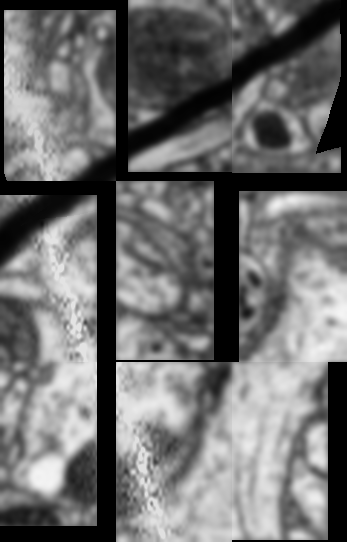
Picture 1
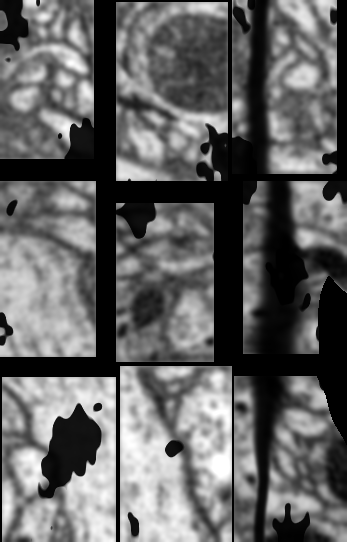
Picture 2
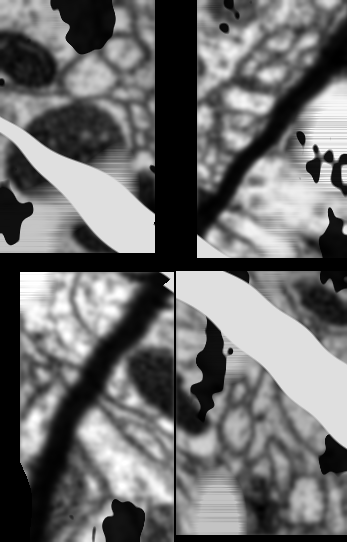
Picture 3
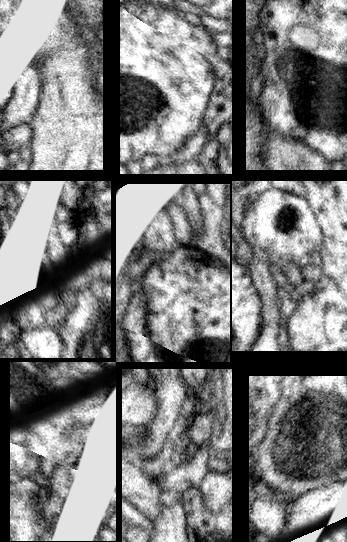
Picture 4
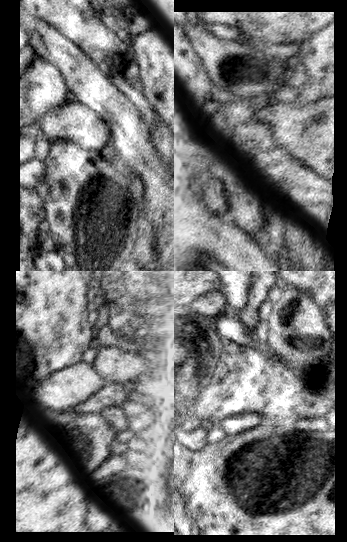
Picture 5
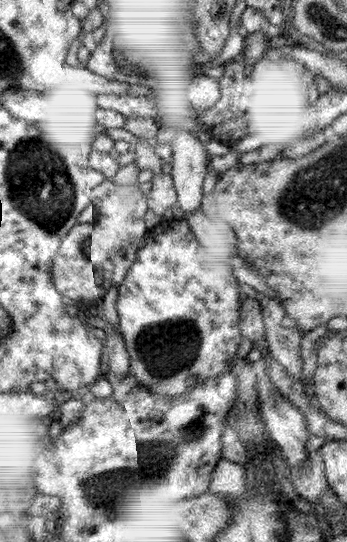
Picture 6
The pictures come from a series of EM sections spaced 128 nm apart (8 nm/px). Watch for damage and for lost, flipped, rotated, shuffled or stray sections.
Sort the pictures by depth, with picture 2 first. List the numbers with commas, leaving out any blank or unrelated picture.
2, 1, 4, 6, 5, 3

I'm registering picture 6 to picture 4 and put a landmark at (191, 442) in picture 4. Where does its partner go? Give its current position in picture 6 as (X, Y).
(273, 26)

